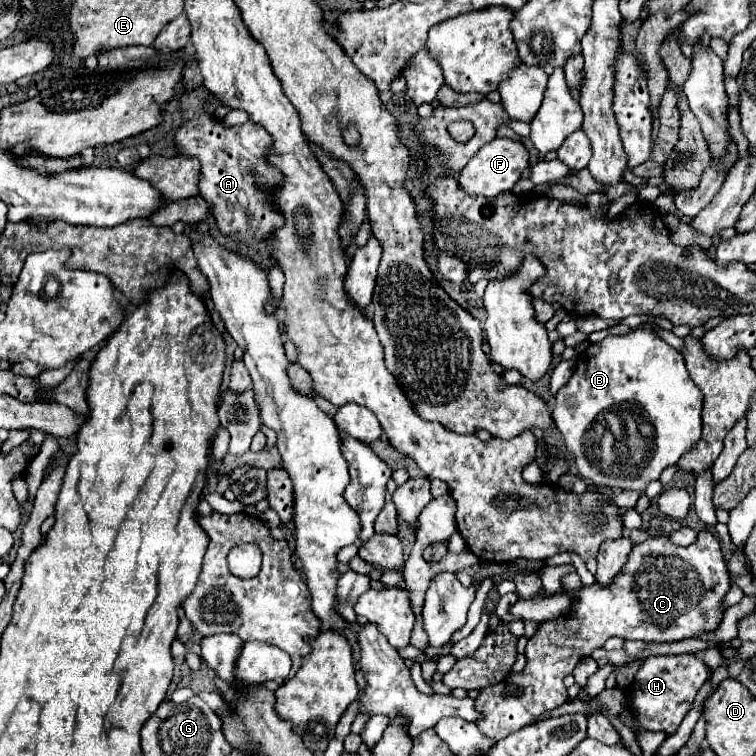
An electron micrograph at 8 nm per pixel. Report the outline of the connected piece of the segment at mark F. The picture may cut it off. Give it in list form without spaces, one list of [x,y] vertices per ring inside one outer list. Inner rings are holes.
[[[496,138],[488,144],[484,144],[484,148],[480,148],[478,154],[462,168],[458,182],[464,188],[464,192],[468,192],[468,194],[480,194],[480,196],[494,198],[500,192],[512,190],[512,186],[520,180],[520,176],[528,168],[528,164],[530,164],[530,154],[524,144],[510,140],[510,138]]]

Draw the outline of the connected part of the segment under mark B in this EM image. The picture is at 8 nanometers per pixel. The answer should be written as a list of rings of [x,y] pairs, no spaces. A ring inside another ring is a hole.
[[[642,322],[624,336],[606,336],[590,350],[580,354],[572,378],[554,398],[556,406],[552,418],[564,436],[566,450],[574,458],[578,476],[596,488],[604,488],[604,492],[640,492],[636,504],[638,514],[650,506],[644,488],[658,480],[668,466],[674,466],[700,440],[702,392],[690,380],[682,354],[658,336],[652,322]]]

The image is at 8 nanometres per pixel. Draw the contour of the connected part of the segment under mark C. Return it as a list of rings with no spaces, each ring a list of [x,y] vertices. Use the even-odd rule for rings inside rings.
[[[702,530],[694,544],[690,546],[676,546],[666,536],[648,538],[640,544],[636,544],[628,556],[628,562],[624,568],[612,578],[612,584],[590,584],[582,586],[578,590],[568,592],[570,596],[570,610],[554,620],[546,620],[538,624],[536,634],[526,644],[526,666],[522,672],[508,672],[508,676],[500,684],[492,684],[484,690],[480,690],[476,702],[476,712],[480,712],[480,720],[474,724],[478,730],[490,738],[490,740],[502,740],[504,736],[538,722],[544,714],[550,710],[562,706],[568,702],[568,690],[564,686],[564,676],[572,674],[574,666],[592,654],[592,650],[602,648],[604,642],[612,636],[624,638],[624,640],[646,640],[646,642],[678,642],[684,638],[692,638],[700,632],[710,632],[720,626],[722,612],[720,604],[724,594],[730,588],[730,576],[726,570],[726,562],[722,556],[720,540],[708,532]],[[508,686],[516,686],[516,696],[508,696]]]

